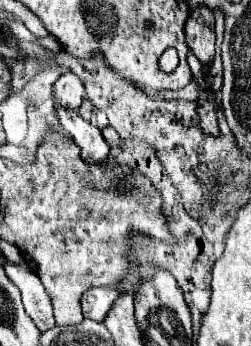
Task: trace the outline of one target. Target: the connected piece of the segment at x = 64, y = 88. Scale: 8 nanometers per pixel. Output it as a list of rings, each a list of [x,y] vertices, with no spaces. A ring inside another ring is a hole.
[[[66,71],[52,87],[52,97],[54,97],[54,107],[58,105],[70,105],[70,109],[78,109],[82,103],[84,87],[78,75]]]

